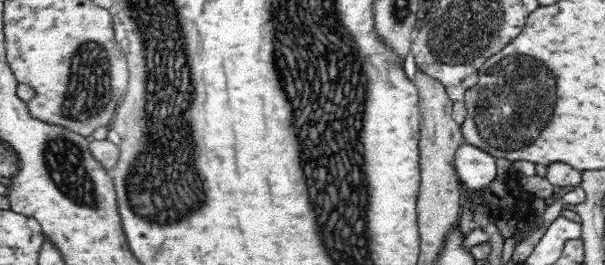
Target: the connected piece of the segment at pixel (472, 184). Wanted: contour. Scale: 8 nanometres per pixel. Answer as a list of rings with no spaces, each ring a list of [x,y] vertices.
[[[463,143],[455,152],[454,167],[464,189],[483,190],[497,177],[496,157]]]

